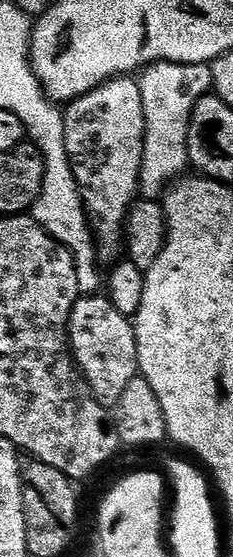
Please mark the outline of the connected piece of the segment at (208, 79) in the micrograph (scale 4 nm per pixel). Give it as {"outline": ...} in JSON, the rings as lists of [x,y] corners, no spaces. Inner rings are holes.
{"outline":[[[153,63],[139,72],[138,82],[142,93],[142,109],[146,113],[146,125],[150,129],[150,167],[156,171],[168,171],[169,180],[175,181],[190,167],[190,117],[196,102],[212,91],[212,68],[207,63]]]}

